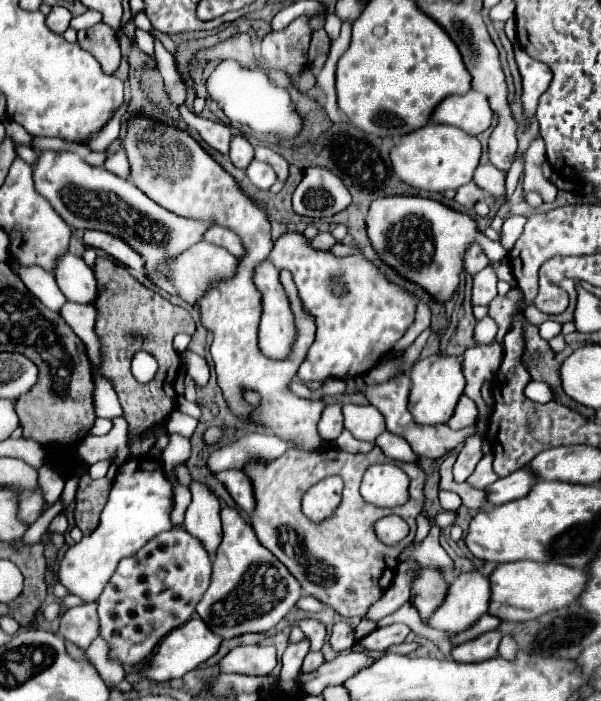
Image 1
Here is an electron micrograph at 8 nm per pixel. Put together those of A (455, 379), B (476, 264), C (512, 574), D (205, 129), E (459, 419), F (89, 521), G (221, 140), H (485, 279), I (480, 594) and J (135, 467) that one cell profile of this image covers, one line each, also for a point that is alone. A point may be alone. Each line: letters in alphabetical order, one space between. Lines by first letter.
A
B
C
D G
E
F
H
I
J

